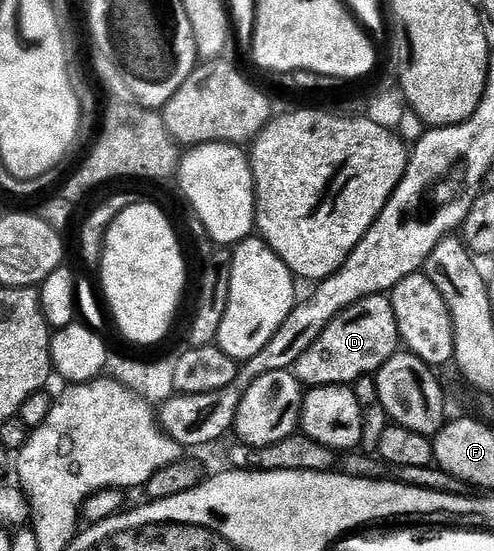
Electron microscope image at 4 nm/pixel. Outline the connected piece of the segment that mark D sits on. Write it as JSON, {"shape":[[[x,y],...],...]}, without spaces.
{"shape":[[[371,294],[367,298],[354,302],[348,310],[343,310],[331,321],[317,336],[315,343],[297,360],[293,373],[304,387],[314,388],[316,386],[341,386],[344,384],[355,384],[360,378],[374,375],[390,358],[397,353],[401,346],[399,329],[397,328],[397,316],[393,312],[393,304],[387,294]]]}

